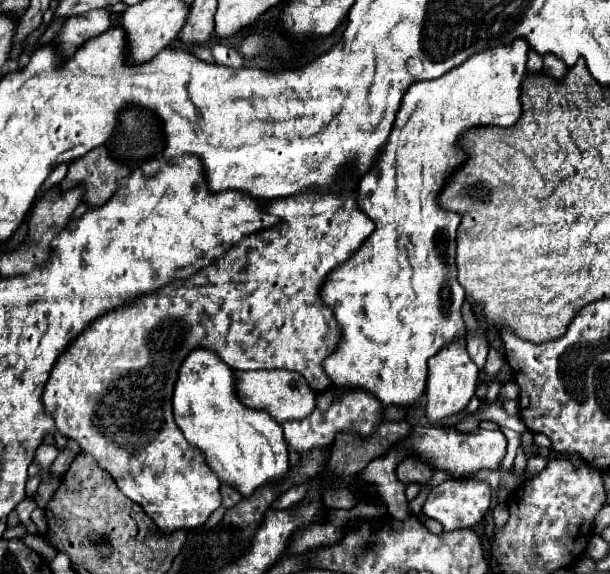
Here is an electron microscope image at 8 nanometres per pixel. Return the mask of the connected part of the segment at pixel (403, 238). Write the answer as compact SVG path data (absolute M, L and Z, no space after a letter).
M515 39L507 47L475 53L469 61L453 69L453 73L425 81L425 85L413 85L405 93L389 145L381 153L381 163L361 177L355 191L357 205L375 223L375 231L353 257L327 275L319 291L321 303L333 311L339 327L337 347L323 359L323 371L333 385L363 387L379 397L383 405L413 407L425 393L427 361L443 347L467 337L461 317L465 293L455 279L455 235L461 217L443 211L437 205L437 193L447 181L447 175L465 161L465 153L457 149L457 139L467 129L477 125L511 127L519 119L519 91L527 73L527 51L529 43Z

